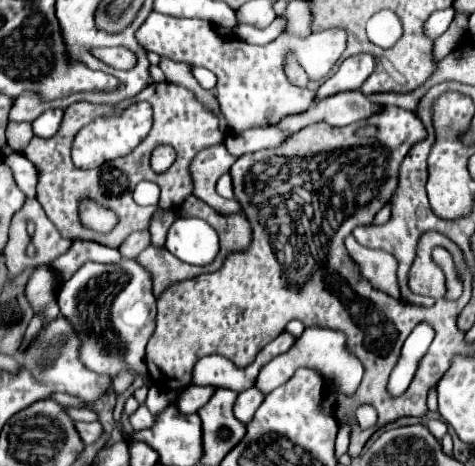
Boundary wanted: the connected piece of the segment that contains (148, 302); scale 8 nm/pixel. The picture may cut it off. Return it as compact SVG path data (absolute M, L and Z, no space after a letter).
M122 259L112 265L84 263L56 295L62 315L66 315L78 337L82 337L80 357L96 373L114 377L120 369L146 373L146 343L154 333L156 299L152 295L152 275L136 259Z

